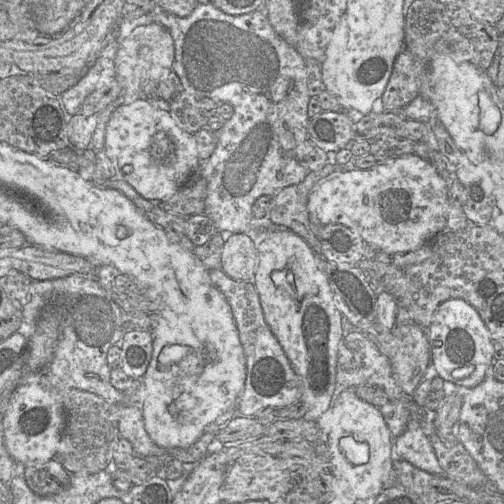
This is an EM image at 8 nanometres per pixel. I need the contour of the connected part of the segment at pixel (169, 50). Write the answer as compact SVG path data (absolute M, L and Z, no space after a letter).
M155 22L137 26L120 41L115 57L116 80L123 93L142 97L155 89L162 77L172 71L173 62L174 42L167 28Z

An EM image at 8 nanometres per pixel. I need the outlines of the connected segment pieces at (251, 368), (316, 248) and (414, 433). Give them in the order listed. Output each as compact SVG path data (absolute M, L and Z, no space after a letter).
M220 268L210 269L209 275L231 308L245 355L246 378L240 393L238 412L243 416L252 416L266 407L288 407L300 401L302 398L300 379L265 321L254 283L252 281L234 280Z
M329 158L320 170L310 171L300 183L283 188L273 197L269 212L269 218L277 228L289 229L306 241L318 264L326 258L323 255L320 237L317 238L310 227L308 196L320 181L335 173L339 166L335 164L334 158Z
M414 405L412 406L412 415L411 419L409 420L406 429L404 432L398 436L394 441L394 458L400 458L403 459L416 468L423 470L429 474L435 475L435 476L445 476L442 467L439 464L439 461L436 457L435 451L432 447L432 443L430 438L424 433L422 427L421 427L421 414L419 412L416 412L414 410Z

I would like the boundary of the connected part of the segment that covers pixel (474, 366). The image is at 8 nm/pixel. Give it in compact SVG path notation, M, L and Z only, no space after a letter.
M460 298L442 302L427 329L427 334L431 364L438 377L464 388L473 388L484 380L494 361L494 341L472 305Z

